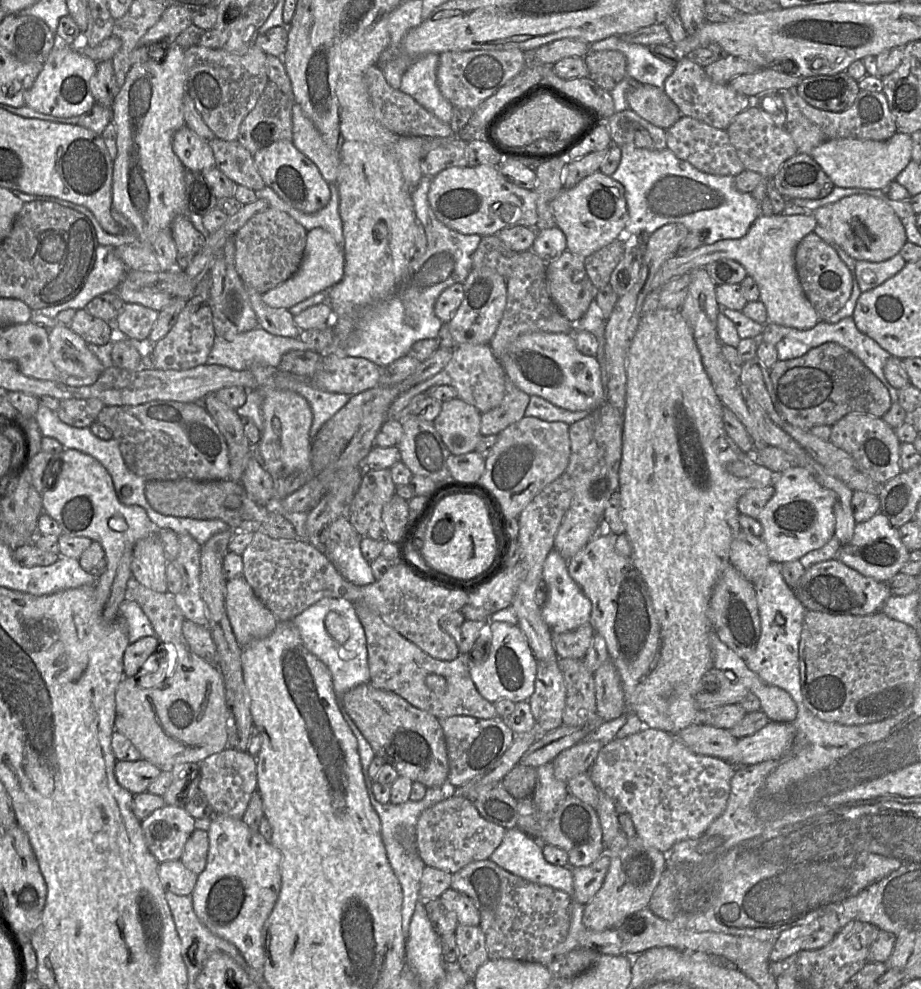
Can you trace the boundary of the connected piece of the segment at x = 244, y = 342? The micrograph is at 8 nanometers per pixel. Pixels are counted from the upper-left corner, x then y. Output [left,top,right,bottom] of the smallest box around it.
[207,327,309,370]

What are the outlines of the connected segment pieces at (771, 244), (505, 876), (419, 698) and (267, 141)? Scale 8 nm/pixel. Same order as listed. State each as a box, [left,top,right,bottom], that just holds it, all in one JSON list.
[[653,214,820,330],[451,860,572,966],[355,603,499,719],[237,81,295,154]]

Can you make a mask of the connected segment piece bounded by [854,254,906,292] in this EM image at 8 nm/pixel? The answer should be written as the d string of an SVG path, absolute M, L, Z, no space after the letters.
M897 254L882 262L857 261L854 279L862 292L876 288L896 275L905 266L904 258Z

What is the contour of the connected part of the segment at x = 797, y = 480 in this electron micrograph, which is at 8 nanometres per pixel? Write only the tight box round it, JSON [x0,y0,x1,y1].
[758,467,834,564]

